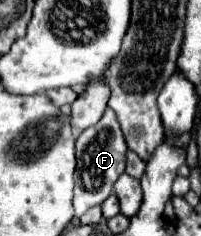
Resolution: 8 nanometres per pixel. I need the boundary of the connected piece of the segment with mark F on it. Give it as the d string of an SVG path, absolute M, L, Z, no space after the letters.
M111 108L105 110L103 118L81 132L77 138L77 170L75 170L75 216L81 218L89 208L103 204L113 194L113 184L117 178L125 172L125 156L127 156L127 144L121 132L121 126L115 118L115 112Z

